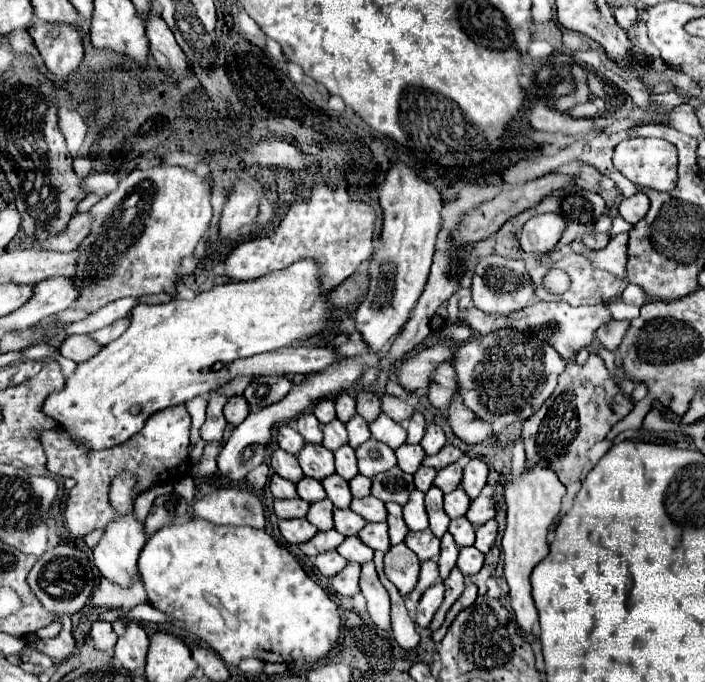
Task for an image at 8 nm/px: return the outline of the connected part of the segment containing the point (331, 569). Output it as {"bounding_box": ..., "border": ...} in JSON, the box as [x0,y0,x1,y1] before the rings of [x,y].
{"bounding_box":[314,550,348,578],"border":[[[336,550],[328,552],[328,554],[318,554],[314,558],[314,566],[326,576],[326,578],[332,578],[336,574],[340,574],[340,570],[344,570],[348,562],[344,558],[340,558],[340,554]]]}

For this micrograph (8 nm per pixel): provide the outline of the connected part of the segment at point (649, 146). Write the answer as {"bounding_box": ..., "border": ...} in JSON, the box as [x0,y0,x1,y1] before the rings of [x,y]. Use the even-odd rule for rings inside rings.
{"bounding_box":[614,138,678,190],"border":[[[630,138],[623,140],[614,150],[614,166],[632,182],[654,188],[654,190],[672,190],[678,181],[678,155],[676,147],[658,138]]]}

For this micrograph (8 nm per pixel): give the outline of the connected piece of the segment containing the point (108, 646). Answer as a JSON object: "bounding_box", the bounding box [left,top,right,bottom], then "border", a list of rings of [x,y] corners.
{"bounding_box":[90,620,116,650],"border":[[[98,620],[98,622],[92,624],[90,636],[96,642],[98,650],[112,650],[114,644],[116,644],[116,634],[112,630],[112,624],[104,622],[104,620]]]}

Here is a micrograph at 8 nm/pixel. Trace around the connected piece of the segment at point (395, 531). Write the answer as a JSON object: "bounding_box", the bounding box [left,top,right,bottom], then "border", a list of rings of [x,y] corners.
{"bounding_box":[386,502,408,546],"border":[[[388,502],[386,504],[388,508],[388,526],[390,526],[390,542],[392,546],[404,542],[406,534],[408,534],[408,526],[404,524],[404,518],[402,518],[402,506],[400,504],[394,504],[394,502]]]}

